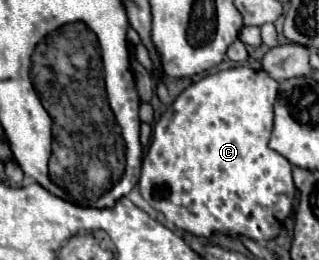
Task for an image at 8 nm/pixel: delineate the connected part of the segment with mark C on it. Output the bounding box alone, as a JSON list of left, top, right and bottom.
[138,67,296,241]

